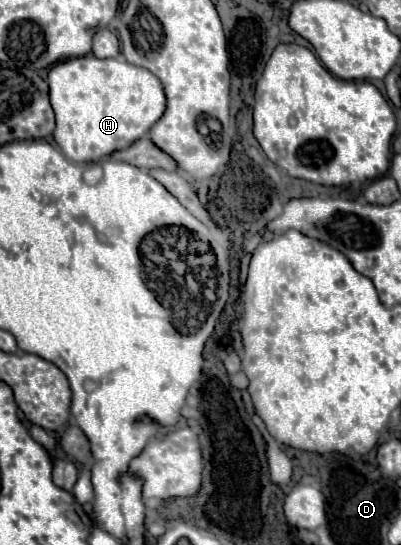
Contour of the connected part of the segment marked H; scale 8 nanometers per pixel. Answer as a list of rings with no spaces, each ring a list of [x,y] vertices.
[[[91,53],[67,59],[49,71],[47,83],[57,119],[53,139],[65,157],[75,163],[95,163],[117,149],[129,147],[135,139],[147,135],[165,111],[165,93],[159,79],[127,61],[97,59]]]

